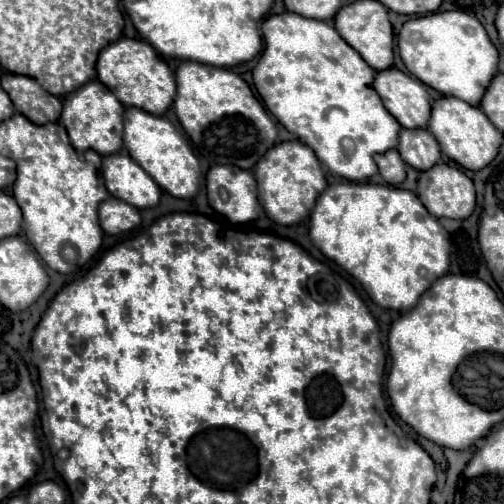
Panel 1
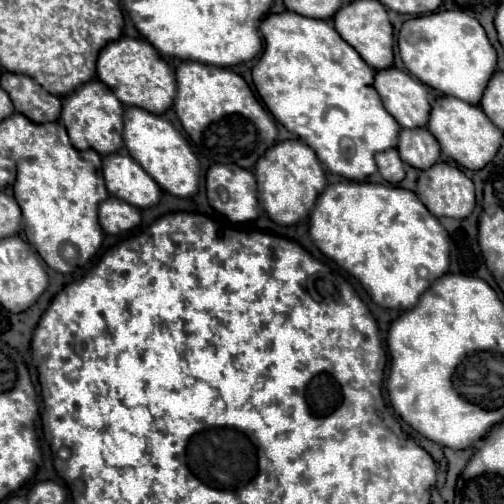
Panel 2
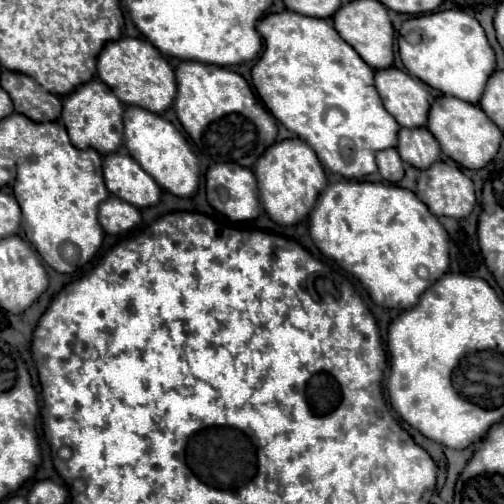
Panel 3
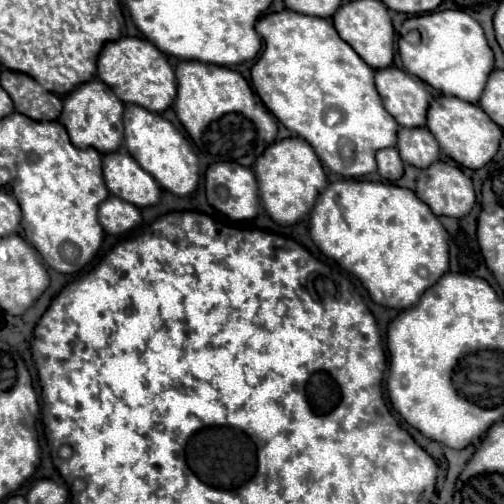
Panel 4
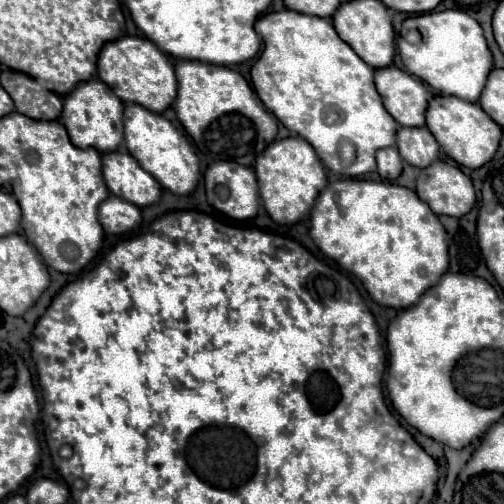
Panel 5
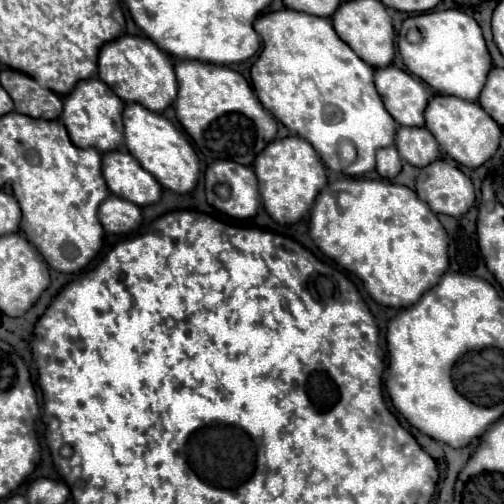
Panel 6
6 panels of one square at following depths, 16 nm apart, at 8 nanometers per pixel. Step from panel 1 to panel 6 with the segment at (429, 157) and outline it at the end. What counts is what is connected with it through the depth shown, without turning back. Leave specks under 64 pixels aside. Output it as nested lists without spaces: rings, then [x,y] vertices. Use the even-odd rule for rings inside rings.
[[[400,126],[396,132],[396,148],[412,166],[424,168],[438,158],[438,144],[426,126]]]

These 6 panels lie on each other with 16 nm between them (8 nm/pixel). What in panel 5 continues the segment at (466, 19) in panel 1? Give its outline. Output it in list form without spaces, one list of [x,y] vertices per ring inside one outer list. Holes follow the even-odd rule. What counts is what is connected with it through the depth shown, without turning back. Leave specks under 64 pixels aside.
[[[460,10],[426,12],[406,18],[398,34],[398,52],[410,74],[418,76],[422,82],[430,84],[442,94],[468,102],[478,102],[488,72],[494,66],[480,24]]]

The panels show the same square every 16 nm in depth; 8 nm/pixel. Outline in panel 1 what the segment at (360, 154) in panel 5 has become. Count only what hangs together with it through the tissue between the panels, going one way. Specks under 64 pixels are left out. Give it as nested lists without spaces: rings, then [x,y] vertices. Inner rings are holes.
[[[282,12],[268,16],[262,26],[264,52],[252,70],[252,80],[258,95],[274,119],[288,132],[296,134],[304,144],[308,144],[318,160],[332,172],[346,180],[364,182],[378,172],[374,154],[396,148],[400,124],[384,108],[380,96],[372,88],[376,70],[370,68],[360,54],[348,46],[336,28],[326,20],[304,18],[294,12]]]

